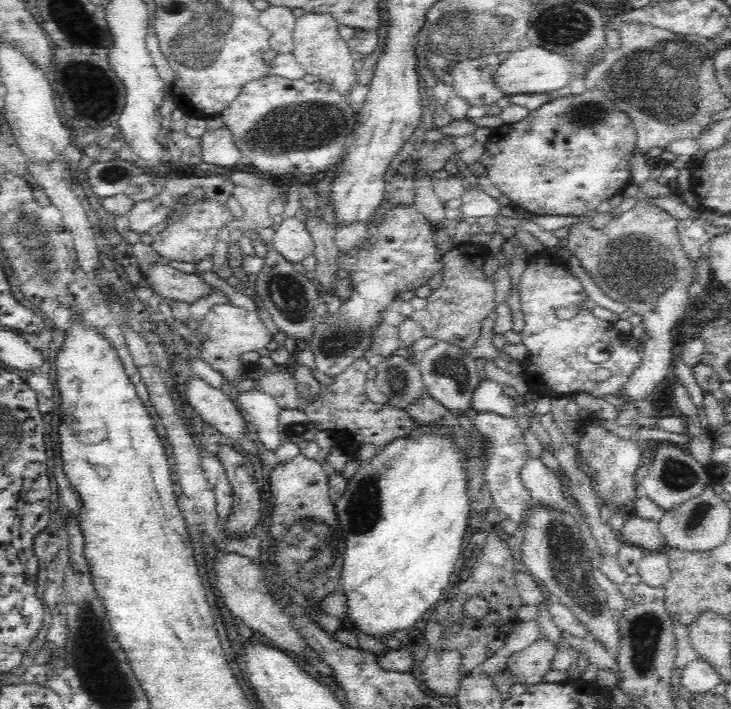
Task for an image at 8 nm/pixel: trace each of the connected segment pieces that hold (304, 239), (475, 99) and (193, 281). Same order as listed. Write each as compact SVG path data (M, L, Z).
M284 216L283 222L274 228L272 245L290 264L302 264L306 258L314 256L315 244L299 217L289 219Z
M506 52L487 54L485 58L473 61L461 60L453 64L449 74L454 79L452 89L459 98L472 105L492 105L504 95L492 85L492 76L501 62L506 60Z
M165 263L142 265L142 279L162 298L192 303L198 298L214 290L202 278L192 274L185 274Z

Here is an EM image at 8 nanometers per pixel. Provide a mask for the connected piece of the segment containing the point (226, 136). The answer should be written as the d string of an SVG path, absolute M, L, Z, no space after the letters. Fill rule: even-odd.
M226 127L213 133L206 132L201 137L201 163L226 168L230 172L237 166L239 157L232 135Z

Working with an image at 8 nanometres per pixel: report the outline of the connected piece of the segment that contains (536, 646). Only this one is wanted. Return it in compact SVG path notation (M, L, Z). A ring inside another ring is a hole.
M542 635L538 640L522 650L513 652L505 662L505 670L512 675L514 684L531 687L542 683L546 672L550 672L552 659L558 647L554 641Z

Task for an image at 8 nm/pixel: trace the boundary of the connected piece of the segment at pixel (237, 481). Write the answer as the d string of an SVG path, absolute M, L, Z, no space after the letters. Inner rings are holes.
M216 442L213 453L223 464L228 480L232 486L233 507L232 513L226 518L224 528L228 533L240 535L252 534L252 529L259 524L262 514L260 488L254 477L252 458L236 451L232 445Z

